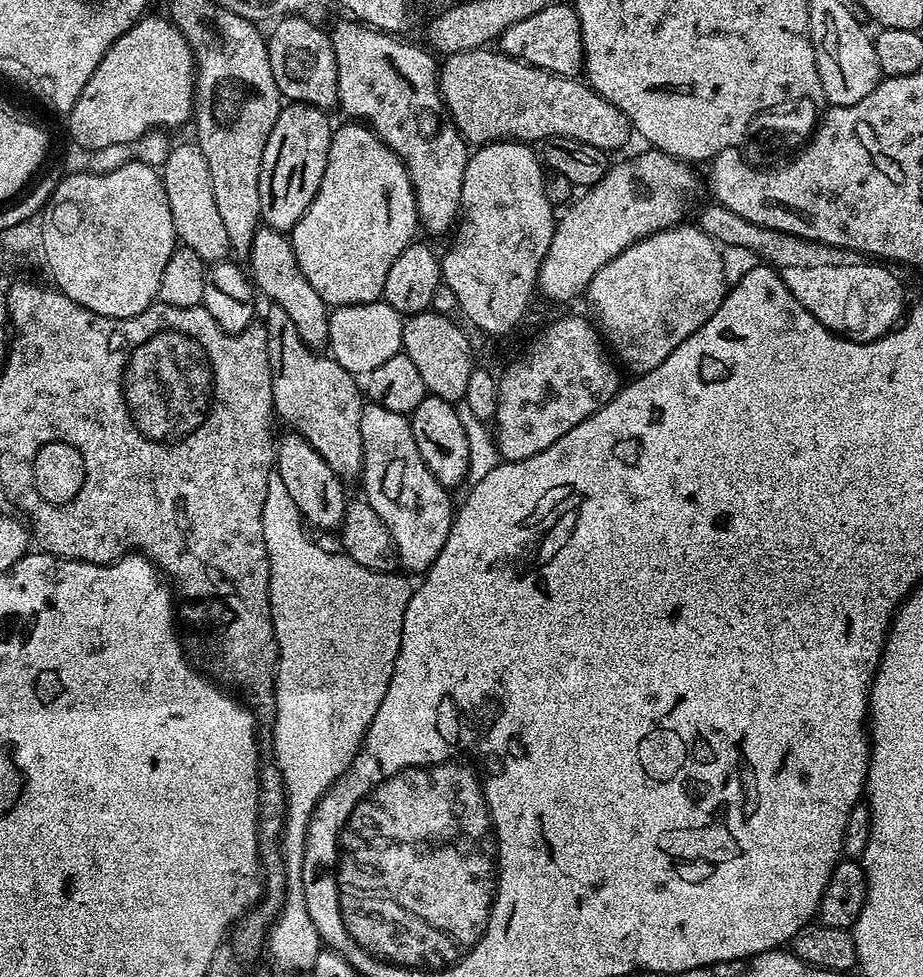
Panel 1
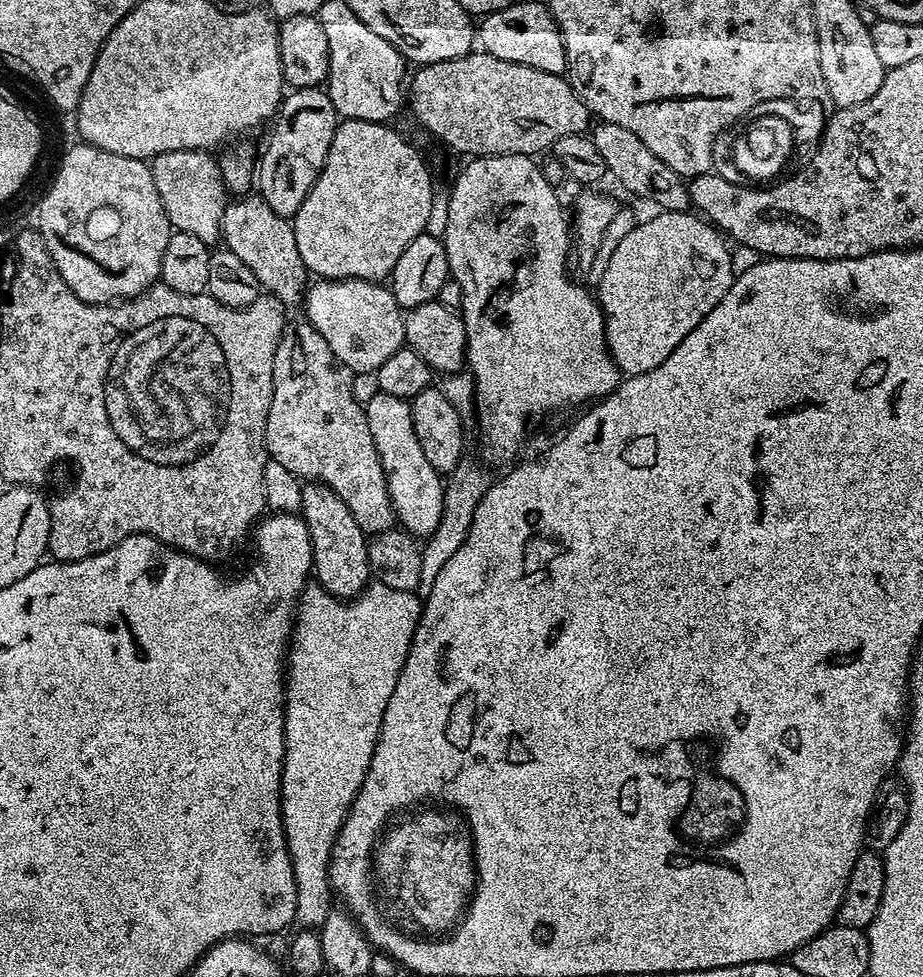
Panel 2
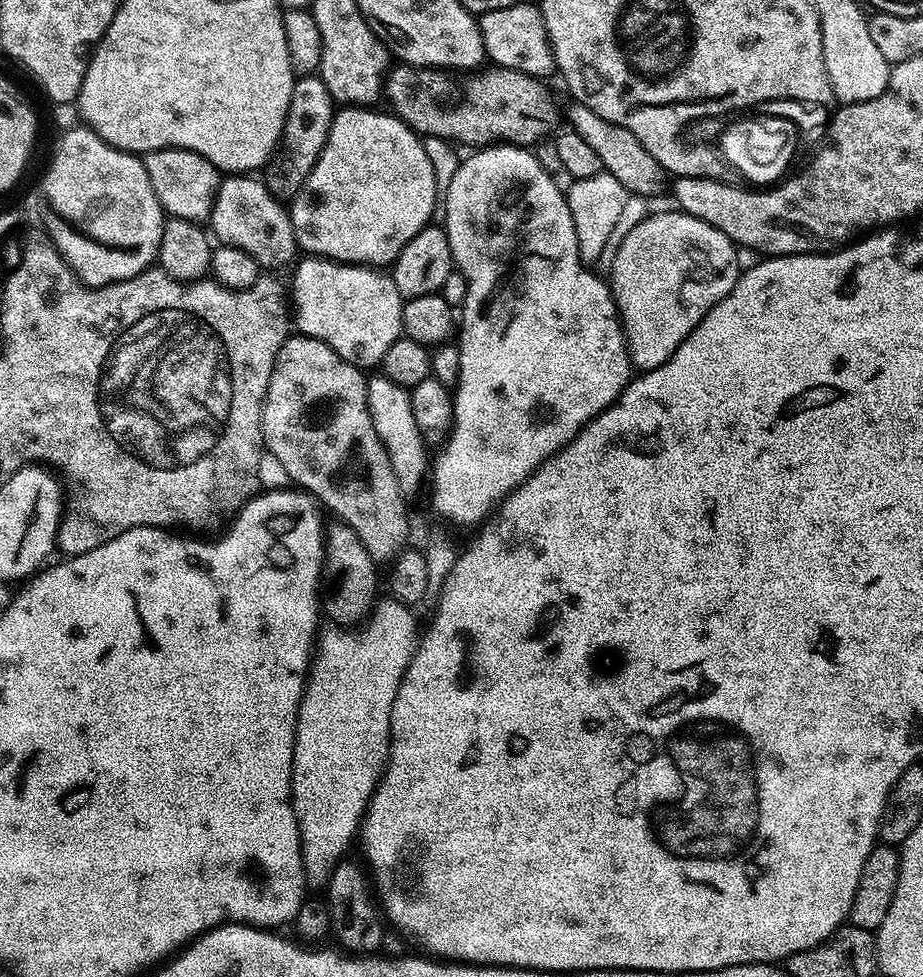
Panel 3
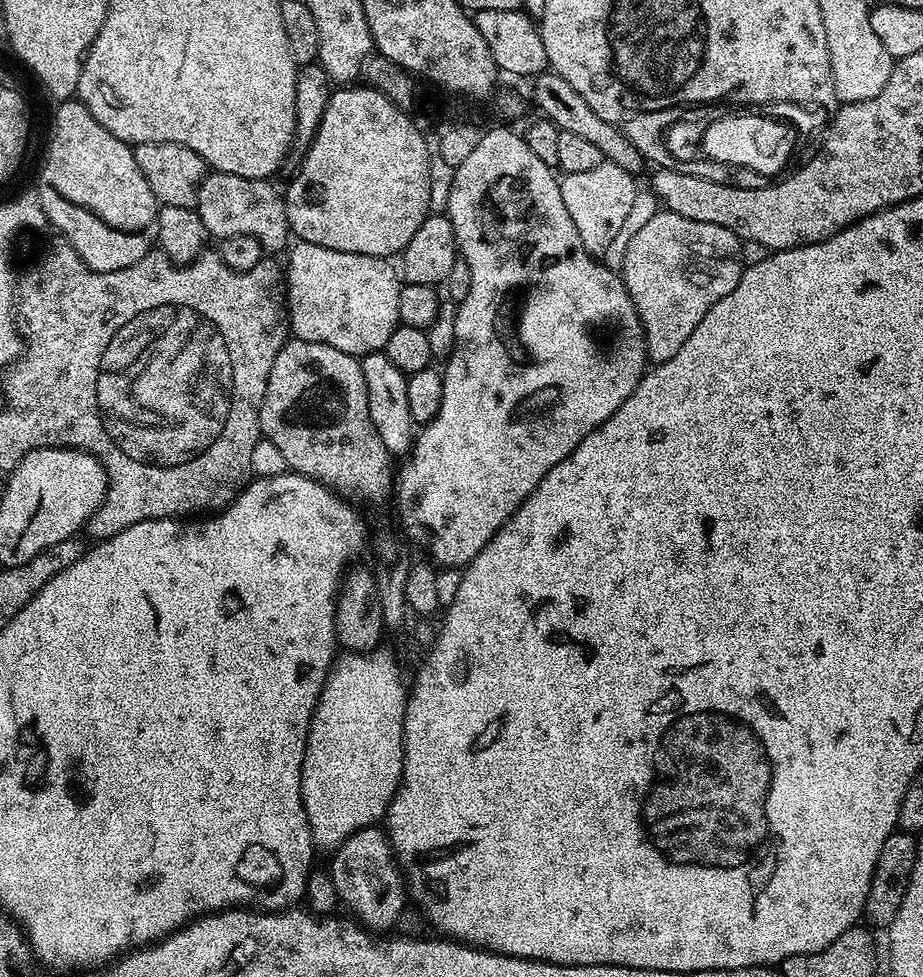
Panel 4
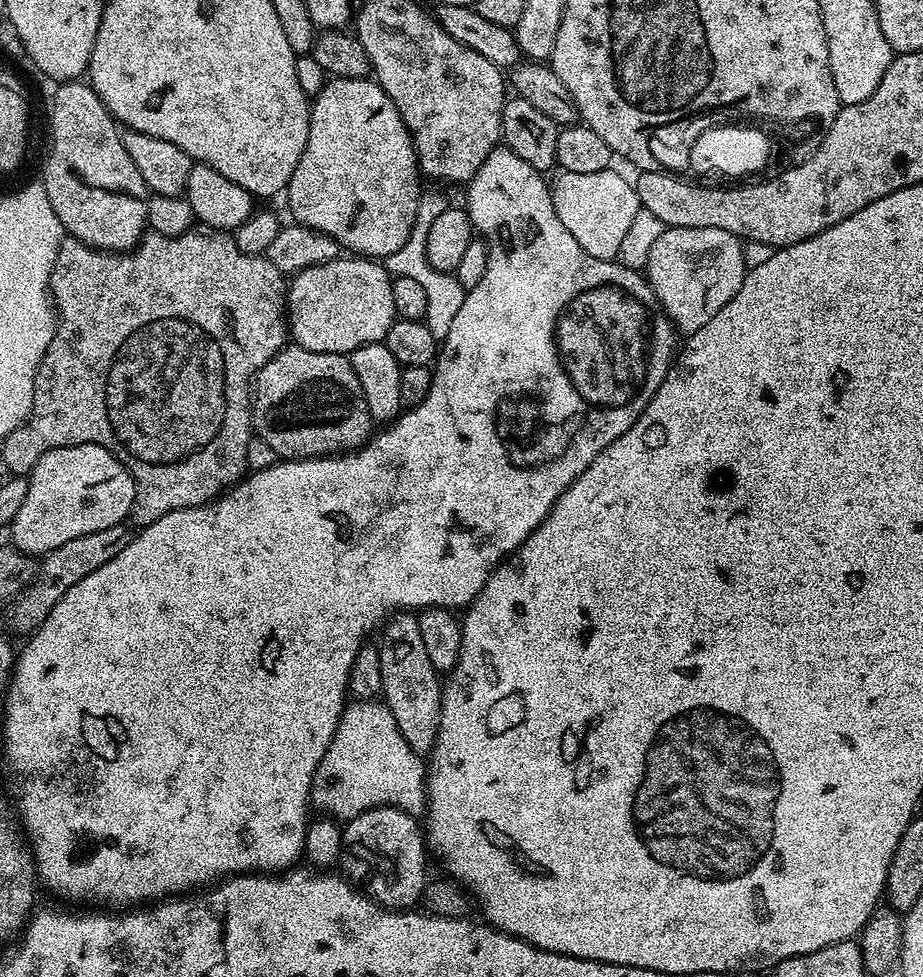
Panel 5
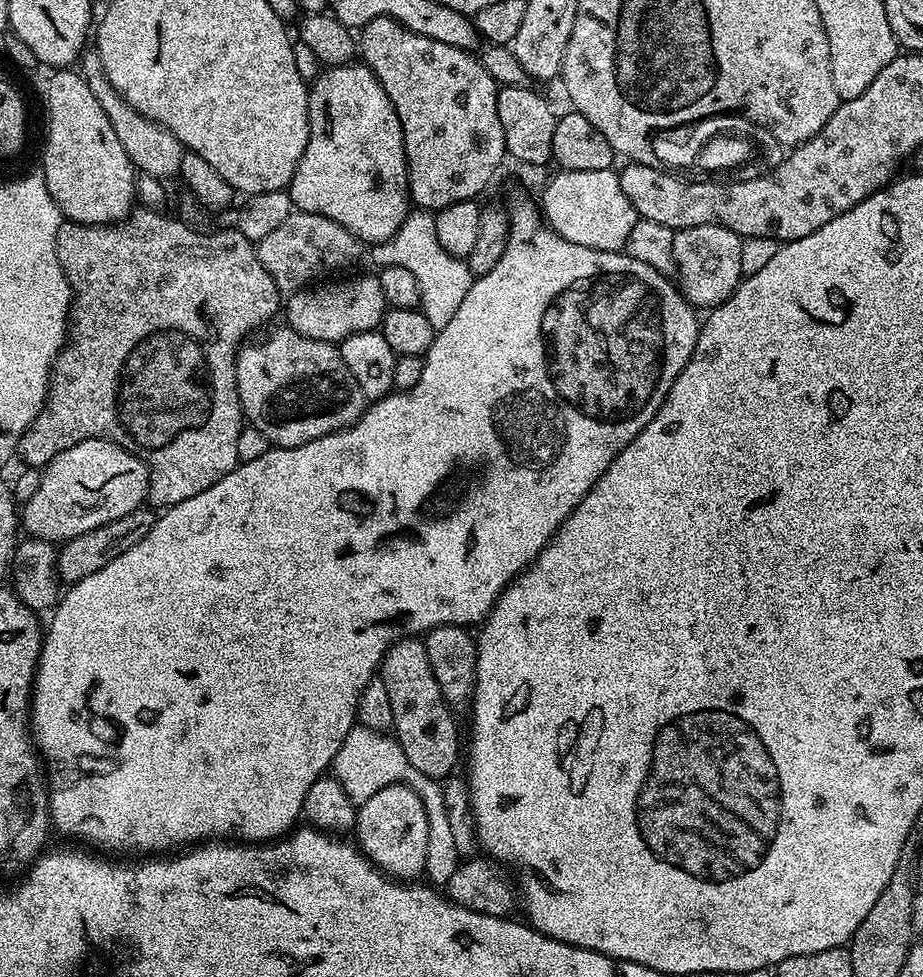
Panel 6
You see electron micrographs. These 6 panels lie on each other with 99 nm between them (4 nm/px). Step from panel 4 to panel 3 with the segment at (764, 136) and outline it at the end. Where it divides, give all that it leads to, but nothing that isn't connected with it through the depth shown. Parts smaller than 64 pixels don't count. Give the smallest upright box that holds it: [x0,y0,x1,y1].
[720,116,798,186]

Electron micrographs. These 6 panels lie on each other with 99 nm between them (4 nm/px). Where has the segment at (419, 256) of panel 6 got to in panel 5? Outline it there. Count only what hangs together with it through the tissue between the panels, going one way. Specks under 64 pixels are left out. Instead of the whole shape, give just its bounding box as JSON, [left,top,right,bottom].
[382,192,466,342]

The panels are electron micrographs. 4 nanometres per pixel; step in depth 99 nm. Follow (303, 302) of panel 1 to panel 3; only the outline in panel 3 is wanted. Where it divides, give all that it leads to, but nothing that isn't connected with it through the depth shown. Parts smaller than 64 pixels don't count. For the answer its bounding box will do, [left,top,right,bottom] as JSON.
[208,174,298,270]

